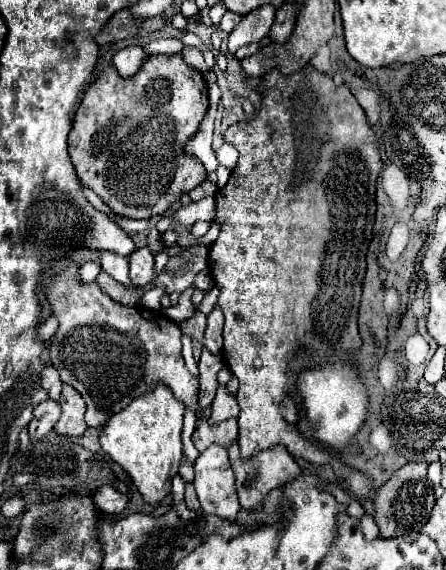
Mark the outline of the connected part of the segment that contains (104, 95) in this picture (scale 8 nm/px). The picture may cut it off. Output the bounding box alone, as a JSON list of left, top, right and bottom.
[68,52,208,220]

